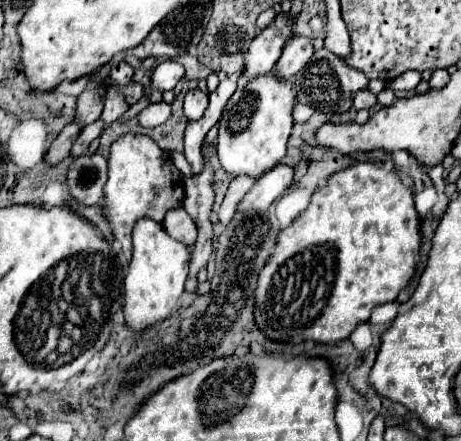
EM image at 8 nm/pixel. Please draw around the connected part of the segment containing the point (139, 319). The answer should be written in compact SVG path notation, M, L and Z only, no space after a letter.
M139 219L133 231L133 259L123 279L123 313L125 325L131 331L143 333L151 325L169 319L181 309L181 295L185 293L185 279L189 273L189 255L189 249L171 239L159 223L151 223L151 219Z

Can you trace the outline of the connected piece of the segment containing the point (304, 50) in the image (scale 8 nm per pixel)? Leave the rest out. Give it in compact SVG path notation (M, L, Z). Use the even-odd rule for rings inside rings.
M293 37L285 43L283 47L283 55L279 57L279 61L275 63L273 75L289 81L293 79L311 59L313 55L313 45L311 39L307 37Z

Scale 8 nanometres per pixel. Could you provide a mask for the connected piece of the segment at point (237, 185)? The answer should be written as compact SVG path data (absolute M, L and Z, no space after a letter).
M237 177L229 183L229 189L227 189L227 195L223 199L223 205L221 205L221 211L219 211L219 223L221 225L227 225L231 221L231 217L235 215L235 209L239 205L239 201L245 197L245 193L253 187L255 179L251 177Z

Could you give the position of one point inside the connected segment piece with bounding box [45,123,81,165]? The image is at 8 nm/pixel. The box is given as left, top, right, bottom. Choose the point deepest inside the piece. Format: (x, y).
(60, 148)

